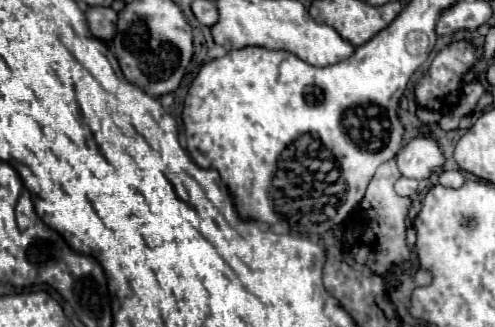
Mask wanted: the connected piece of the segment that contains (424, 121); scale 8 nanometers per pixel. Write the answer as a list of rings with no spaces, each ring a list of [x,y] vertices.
[[[418,107],[418,109],[416,109],[416,117],[418,117],[420,125],[430,125],[430,123],[438,123],[442,115],[436,113],[436,111],[430,111],[430,109],[426,109],[426,107]]]

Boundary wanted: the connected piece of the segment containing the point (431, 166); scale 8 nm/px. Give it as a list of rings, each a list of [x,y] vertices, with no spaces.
[[[418,135],[396,155],[398,169],[408,179],[428,179],[434,171],[442,171],[444,153],[436,139]]]

